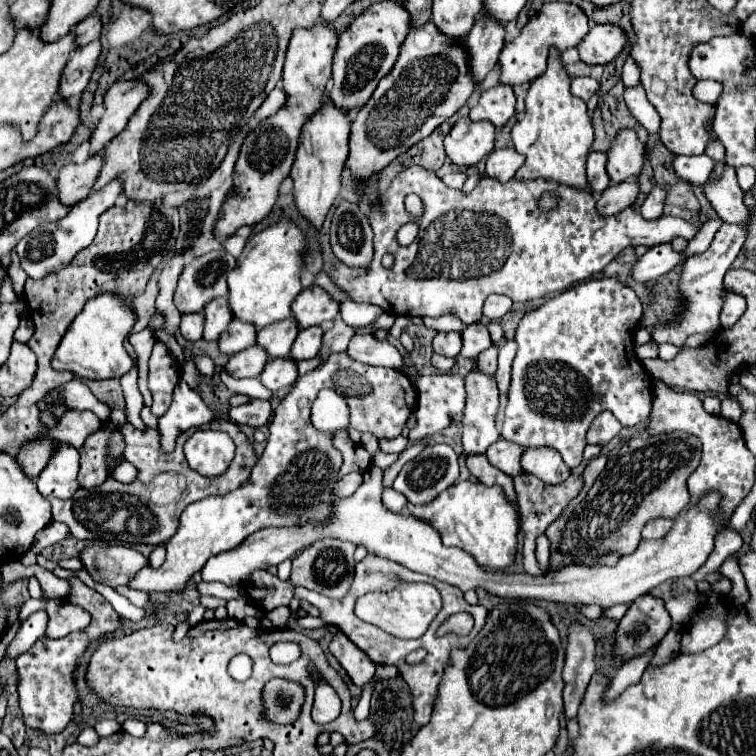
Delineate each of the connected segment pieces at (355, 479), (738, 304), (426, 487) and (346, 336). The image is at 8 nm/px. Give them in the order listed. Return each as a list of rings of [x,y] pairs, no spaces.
[[[352,472],[348,476],[342,476],[340,482],[336,484],[336,496],[340,496],[340,498],[352,496],[358,490],[360,482],[362,482],[362,472]]]
[[[726,290],[726,302],[724,302],[724,310],[720,314],[722,328],[732,326],[740,318],[740,314],[744,314],[744,308],[746,308],[744,298],[740,298],[740,296],[736,296],[736,294],[732,294],[732,292]]]
[[[432,444],[426,446],[414,460],[404,464],[392,486],[396,492],[404,494],[410,504],[430,504],[440,492],[450,488],[458,480],[458,476],[458,454],[454,452],[454,448],[448,444]]]
[[[338,316],[334,320],[334,328],[328,330],[322,338],[322,348],[318,352],[316,358],[312,360],[300,360],[298,366],[300,366],[300,374],[304,372],[310,372],[310,370],[316,370],[318,366],[322,366],[326,360],[328,360],[328,354],[334,354],[334,352],[342,352],[348,348],[348,342],[352,340],[354,336],[354,330],[350,326],[344,324],[344,320]]]

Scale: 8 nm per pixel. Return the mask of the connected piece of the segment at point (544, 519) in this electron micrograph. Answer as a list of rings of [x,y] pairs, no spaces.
[[[522,474],[520,478],[514,478],[514,488],[518,492],[518,504],[520,504],[520,514],[522,514],[522,530],[524,530],[524,570],[532,576],[544,576],[548,574],[548,570],[542,570],[534,548],[536,548],[536,536],[542,534],[548,524],[552,520],[558,518],[558,514],[562,512],[562,508],[580,492],[582,488],[582,476],[570,476],[566,482],[556,484],[556,486],[548,486],[544,482],[540,482],[540,478],[532,476],[532,474]]]

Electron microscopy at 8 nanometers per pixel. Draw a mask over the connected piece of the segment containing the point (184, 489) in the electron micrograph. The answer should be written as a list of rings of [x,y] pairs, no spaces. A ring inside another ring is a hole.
[[[214,420],[208,426],[202,428],[216,428],[226,432],[228,436],[236,436],[236,458],[232,460],[226,474],[220,478],[204,478],[198,472],[194,472],[186,458],[184,458],[184,444],[196,430],[186,430],[180,434],[176,442],[176,450],[172,454],[160,454],[158,444],[158,430],[148,428],[146,432],[136,430],[132,424],[124,424],[120,432],[126,438],[126,450],[124,458],[132,462],[138,468],[138,478],[132,484],[120,484],[116,480],[106,480],[104,484],[90,488],[90,490],[78,490],[74,498],[62,502],[60,498],[50,496],[48,502],[52,504],[52,518],[62,522],[62,516],[70,516],[68,526],[72,528],[72,536],[80,540],[96,540],[104,544],[166,544],[178,530],[178,520],[184,508],[196,500],[202,500],[210,494],[226,494],[230,490],[236,490],[244,480],[248,480],[248,474],[258,462],[258,456],[254,452],[254,446],[246,438],[246,434],[238,428],[238,424],[230,420]]]

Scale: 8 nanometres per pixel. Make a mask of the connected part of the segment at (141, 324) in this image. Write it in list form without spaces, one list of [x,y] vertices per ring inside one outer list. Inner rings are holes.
[[[152,280],[152,282],[148,282],[146,290],[132,300],[134,312],[136,312],[136,316],[138,316],[138,322],[136,322],[136,326],[134,326],[134,332],[148,328],[148,324],[150,324],[150,320],[152,320],[152,314],[156,312],[156,306],[154,306],[156,296],[158,296],[158,286],[156,286],[156,280]]]

